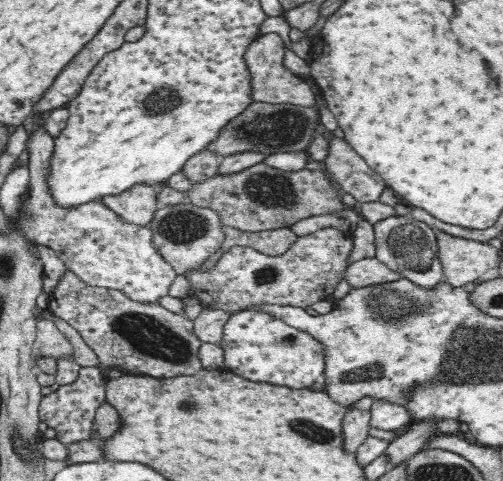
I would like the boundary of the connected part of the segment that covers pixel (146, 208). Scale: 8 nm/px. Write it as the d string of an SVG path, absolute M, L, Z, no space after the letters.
M137 184L119 196L105 196L101 203L112 210L121 223L147 226L157 210L157 188L157 186Z

